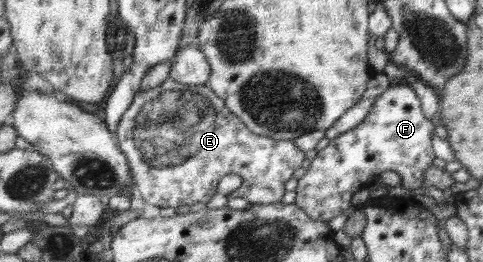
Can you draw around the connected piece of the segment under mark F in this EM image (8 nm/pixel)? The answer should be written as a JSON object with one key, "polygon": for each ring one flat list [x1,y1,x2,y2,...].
{"polygon":[[407,80,396,85,391,84,378,97,363,122,330,140,329,144,319,150,316,157,309,161,305,174,297,180,295,203,313,219,328,222,333,217,341,215,343,211,347,211,351,207,353,193,357,193,365,183,369,183,373,177,377,177,383,171,395,171,401,177,401,187,418,192,424,182,423,174,435,159,431,149,433,132,433,123,423,117,420,99,415,90,408,85]]}

